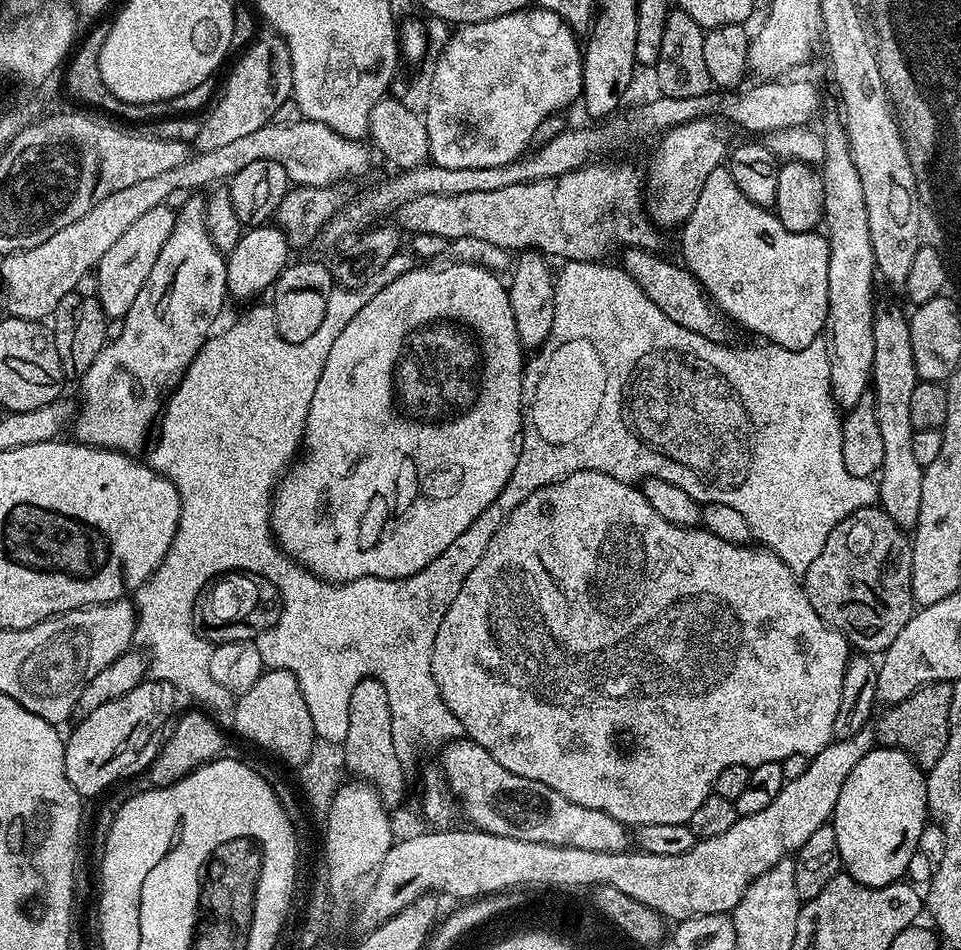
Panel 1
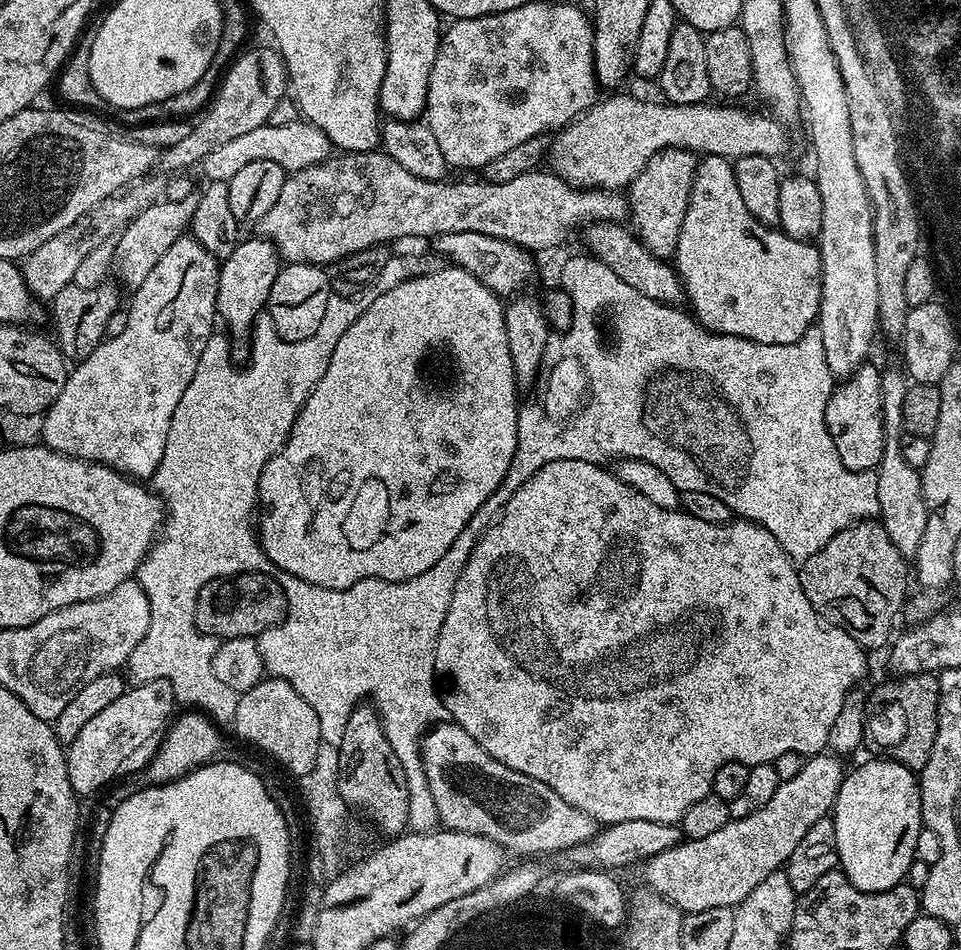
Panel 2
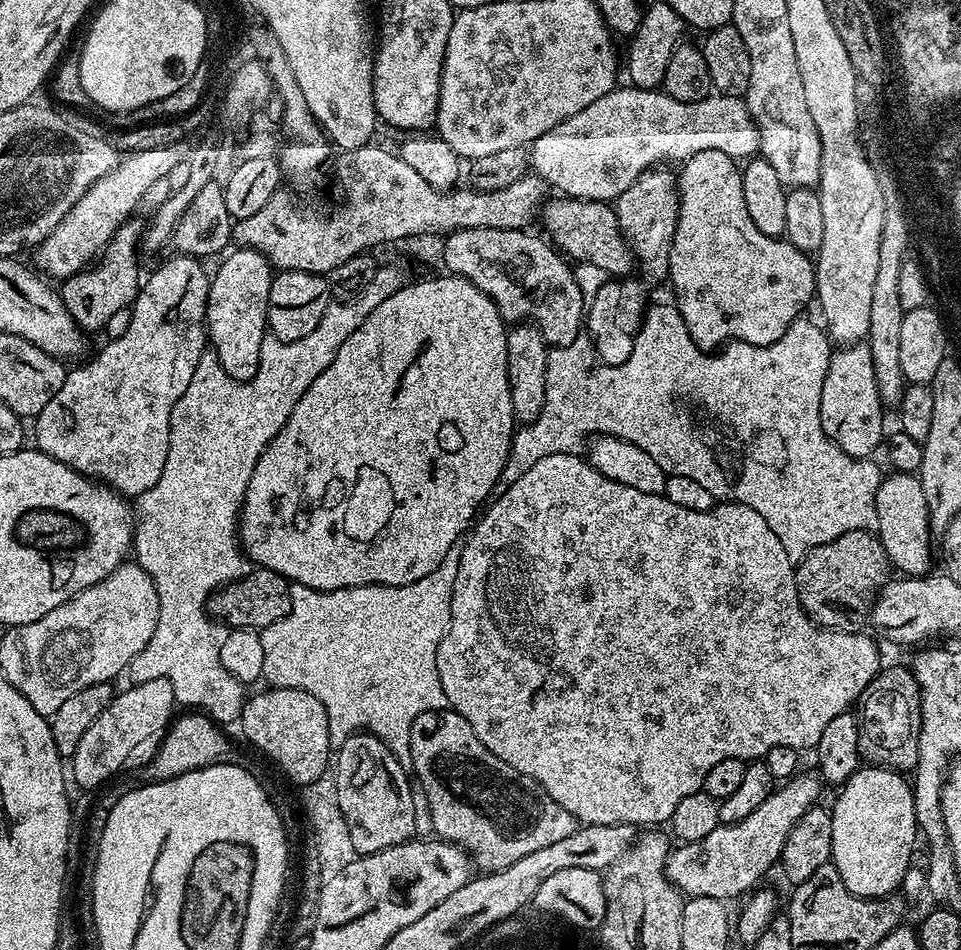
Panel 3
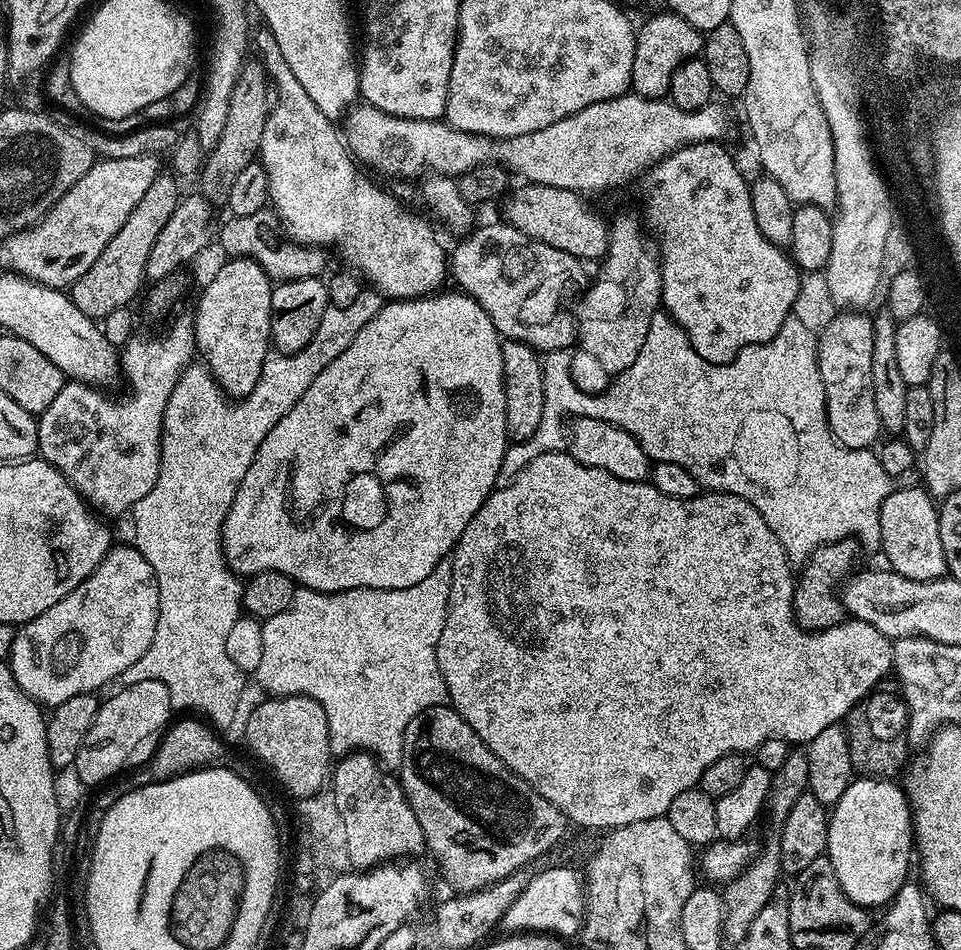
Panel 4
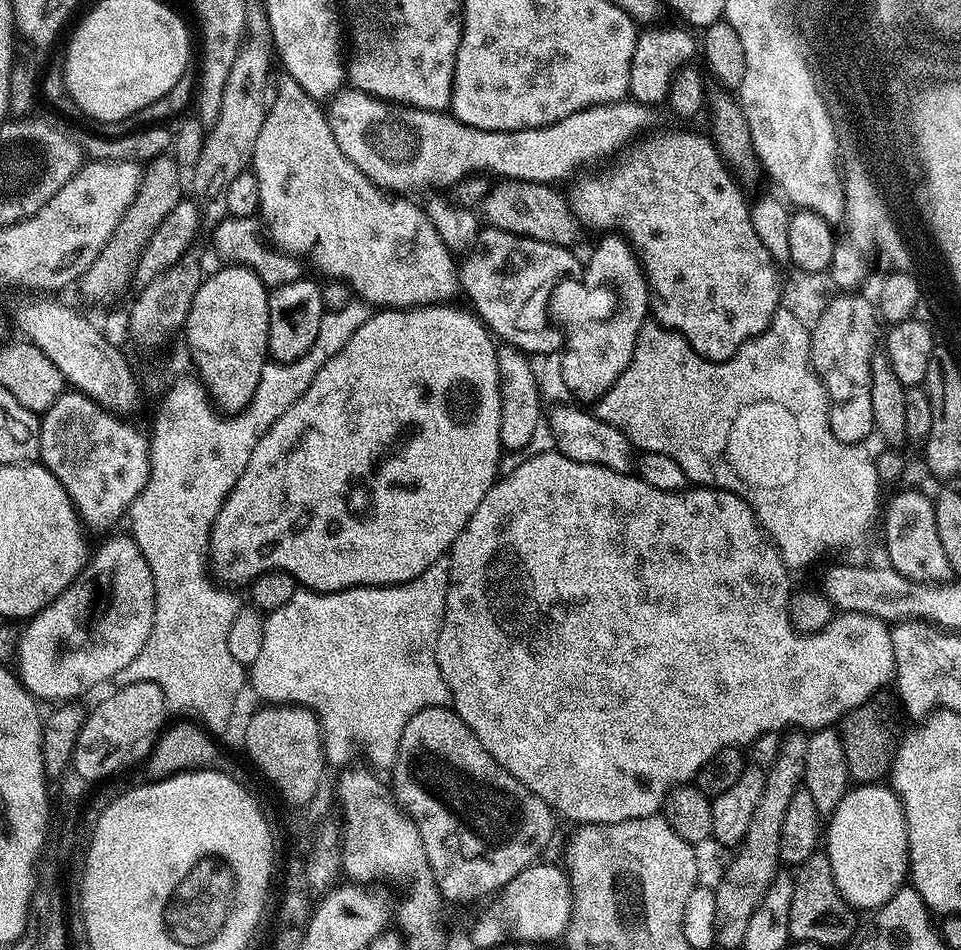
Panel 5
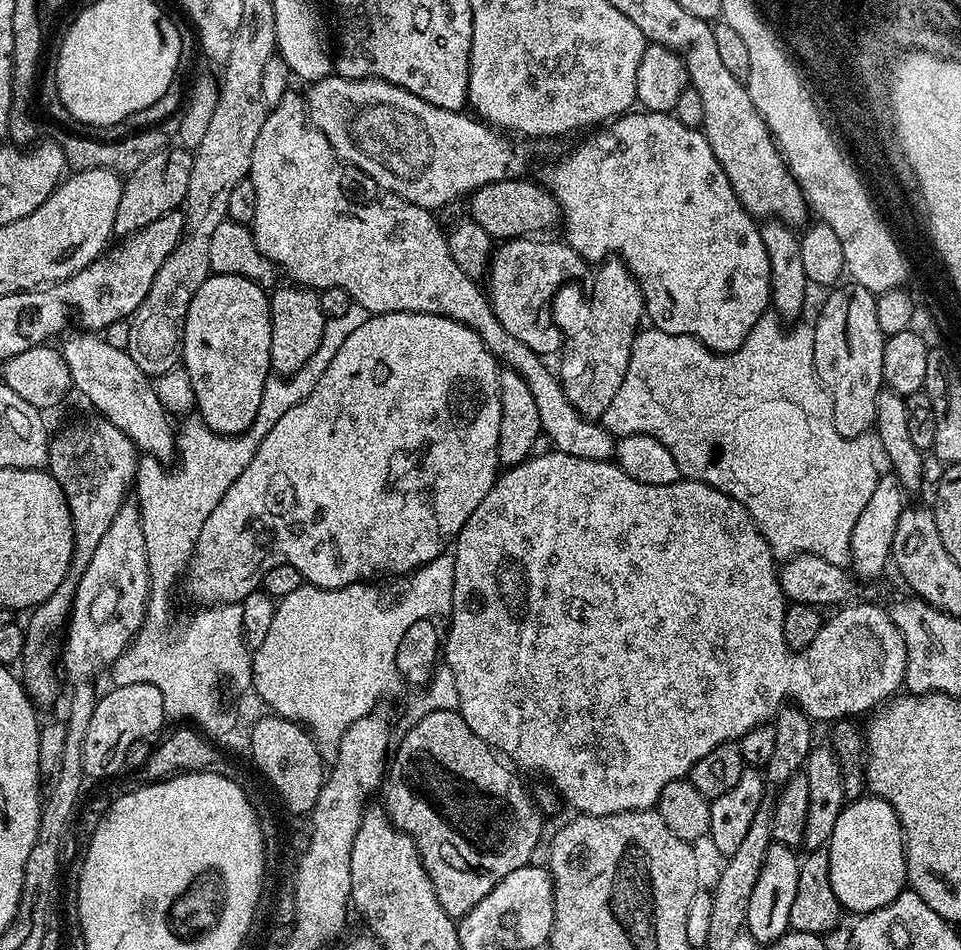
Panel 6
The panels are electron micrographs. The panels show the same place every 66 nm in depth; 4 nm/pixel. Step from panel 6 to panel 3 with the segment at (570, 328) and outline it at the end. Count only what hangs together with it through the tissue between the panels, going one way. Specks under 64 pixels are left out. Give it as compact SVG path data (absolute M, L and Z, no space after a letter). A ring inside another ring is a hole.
M657 166L646 169L643 174L637 178L627 188L622 190L622 194L614 202L618 226L630 246L632 255L638 268L644 271L644 276L648 280L664 280L668 275L670 266L670 250L674 242L676 227L680 221L680 193L678 191L678 176L675 171L671 172L671 167ZM633 278L609 279L590 298L586 308L586 332L592 335L592 344L605 365L621 364L631 354L637 334L644 323L649 307L648 288Z

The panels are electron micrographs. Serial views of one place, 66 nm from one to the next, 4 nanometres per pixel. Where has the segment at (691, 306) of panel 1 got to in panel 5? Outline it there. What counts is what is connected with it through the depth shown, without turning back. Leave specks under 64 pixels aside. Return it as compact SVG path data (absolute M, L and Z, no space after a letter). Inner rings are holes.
M501 179L489 187L482 205L483 219L491 227L506 230L515 236L534 238L551 244L575 245L577 218L572 212L567 195L563 191L555 192L556 190L551 184Z

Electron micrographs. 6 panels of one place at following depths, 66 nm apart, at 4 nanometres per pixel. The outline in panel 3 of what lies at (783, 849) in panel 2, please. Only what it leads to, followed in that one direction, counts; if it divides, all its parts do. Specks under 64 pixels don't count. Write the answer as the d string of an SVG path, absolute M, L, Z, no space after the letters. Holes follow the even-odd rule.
M797 774L791 780L777 787L750 814L750 818L742 818L737 824L721 824L720 827L710 830L706 838L690 840L681 843L680 848L673 847L664 867L675 888L685 897L718 898L725 902L732 902L735 896L743 897L757 887L756 884L768 871L777 867L782 848L790 838L790 830L817 803L822 789L822 780L819 775L804 776Z

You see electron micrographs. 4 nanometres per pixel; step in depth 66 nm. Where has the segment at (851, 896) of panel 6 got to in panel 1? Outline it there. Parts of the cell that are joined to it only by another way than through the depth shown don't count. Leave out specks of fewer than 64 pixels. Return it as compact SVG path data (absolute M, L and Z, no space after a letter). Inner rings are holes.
M873 747L850 770L846 782L842 786L842 794L838 794L836 808L832 811L831 825L838 838L840 863L843 871L853 876L866 886L881 888L887 884L897 883L907 873L910 858L921 847L920 839L924 836L924 823L930 820L928 810L928 781L915 760L897 748Z

